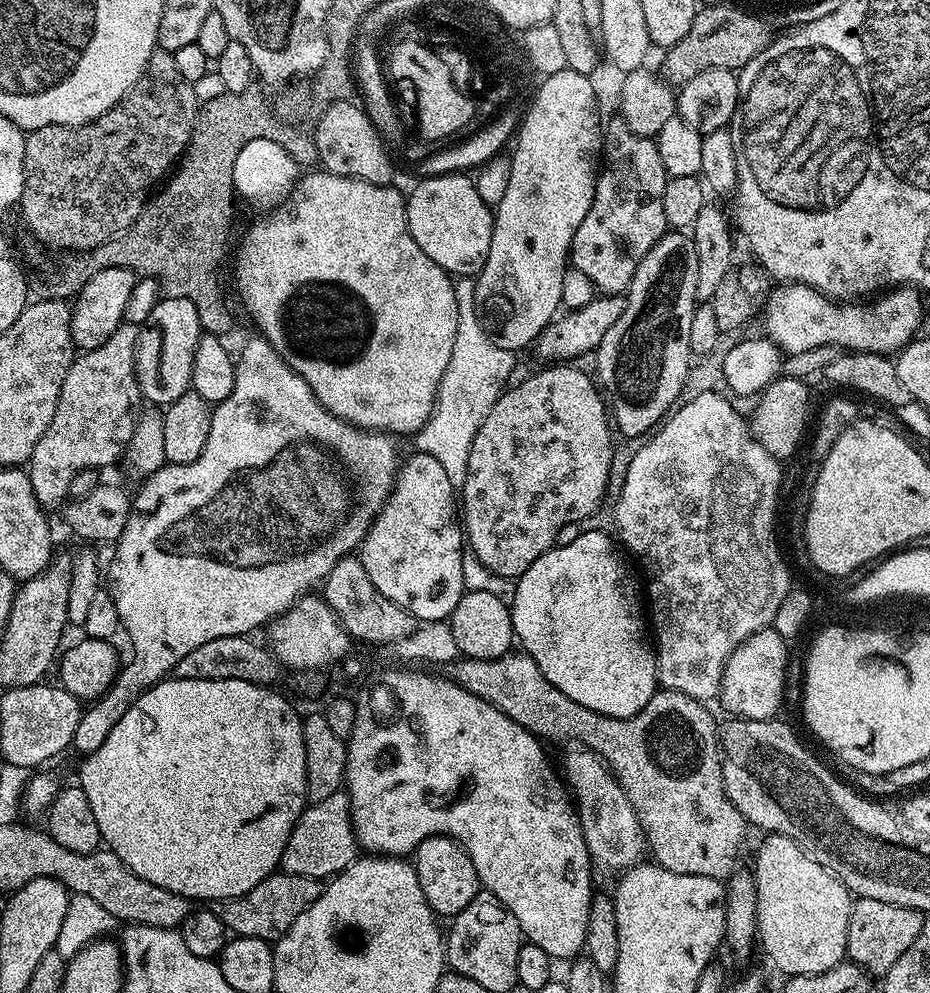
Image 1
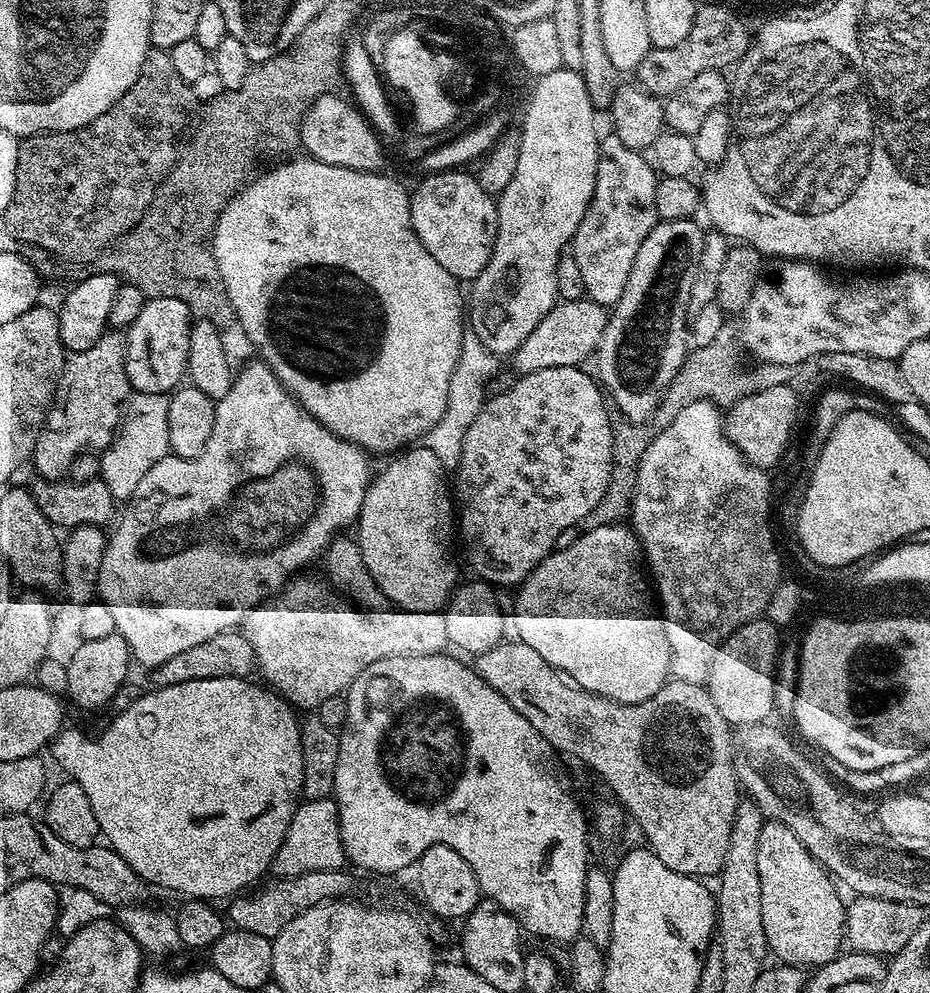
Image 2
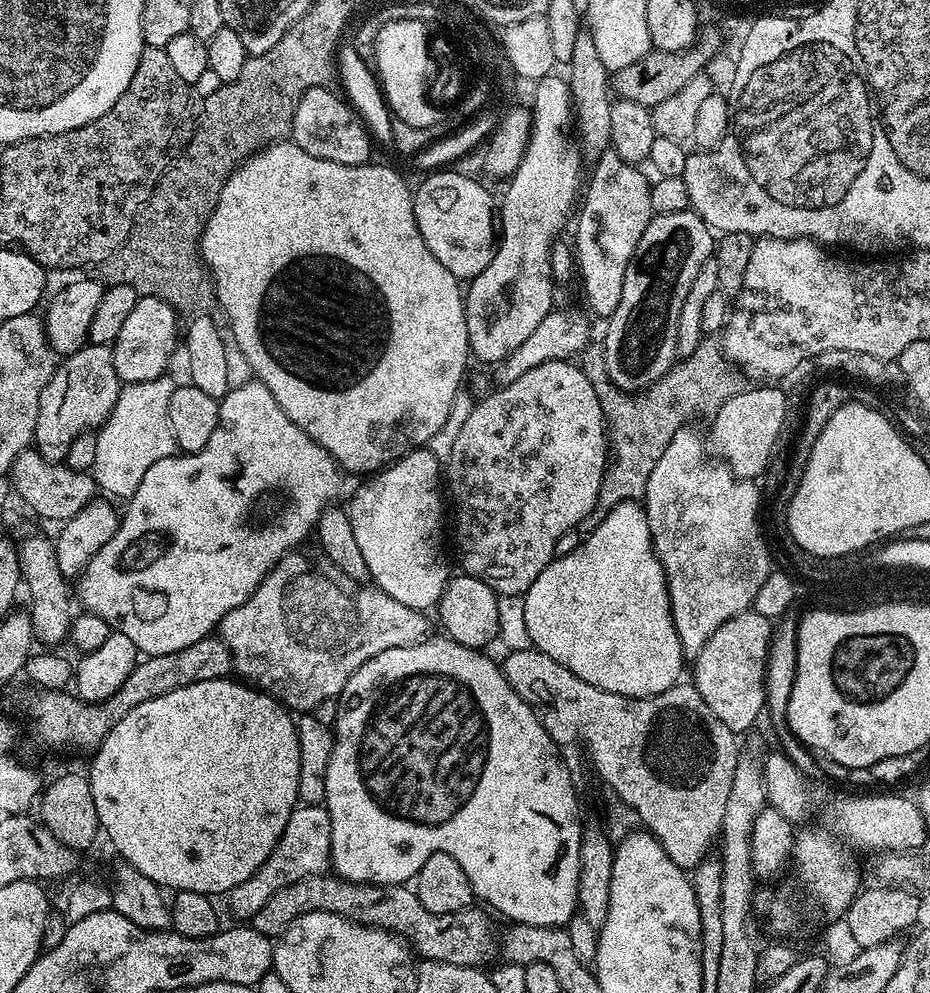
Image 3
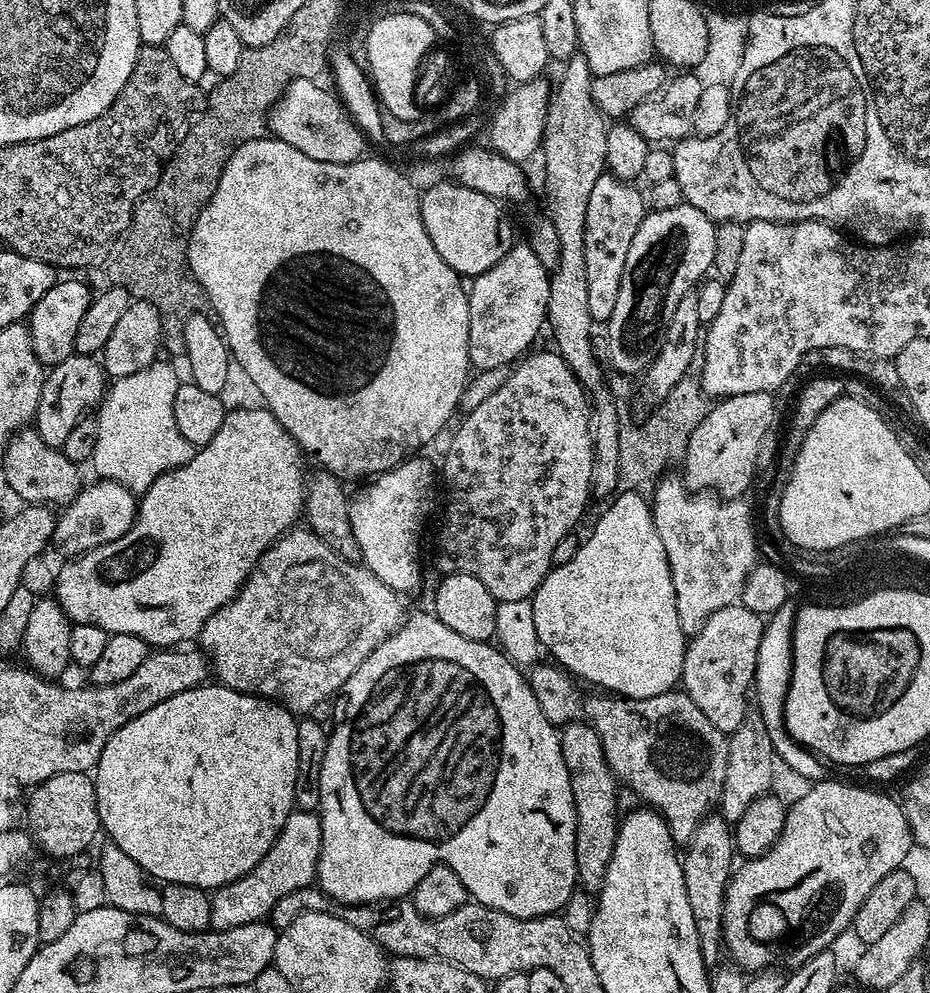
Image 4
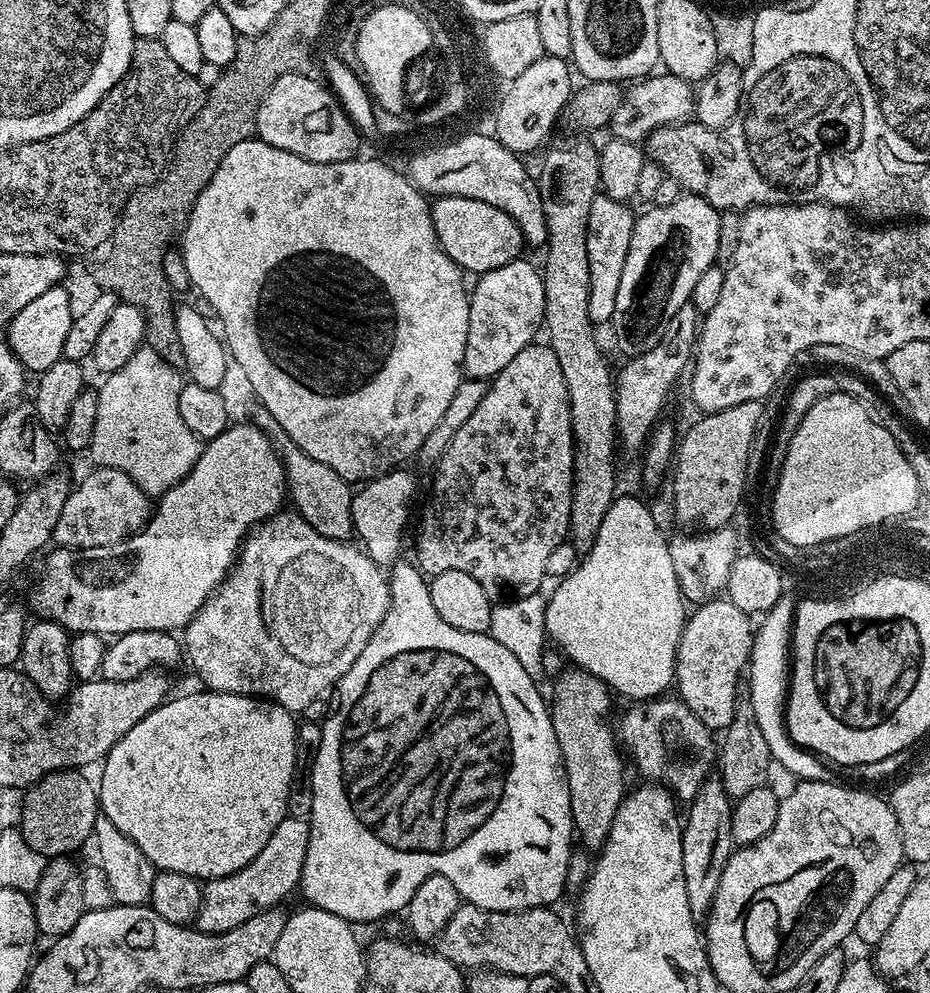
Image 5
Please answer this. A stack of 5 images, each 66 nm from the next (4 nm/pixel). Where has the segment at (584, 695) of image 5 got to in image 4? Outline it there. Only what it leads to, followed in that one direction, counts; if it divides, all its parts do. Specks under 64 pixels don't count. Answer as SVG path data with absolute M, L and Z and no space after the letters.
M573 722L559 729L562 758L570 774L570 790L574 790L576 811L576 879L579 887L591 894L598 894L606 882L606 870L610 870L610 858L614 858L616 832L620 820L616 816L616 775L606 762L602 742L587 722Z

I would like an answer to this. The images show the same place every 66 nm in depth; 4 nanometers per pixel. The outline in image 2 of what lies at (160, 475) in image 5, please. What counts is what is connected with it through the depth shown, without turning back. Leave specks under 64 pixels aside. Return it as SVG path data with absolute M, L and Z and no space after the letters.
M135 393L124 412L117 436L100 456L100 479L118 502L131 499L134 490L154 462L169 455L169 402L166 394Z

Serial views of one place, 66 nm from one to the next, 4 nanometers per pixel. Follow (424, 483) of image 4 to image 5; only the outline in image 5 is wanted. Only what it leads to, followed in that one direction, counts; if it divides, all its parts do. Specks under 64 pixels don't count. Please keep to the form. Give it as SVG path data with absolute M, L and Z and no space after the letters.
M393 470L385 476L361 483L352 498L352 526L359 543L368 556L381 566L388 566L397 559L400 539L408 524L408 503L416 492L416 480L405 470Z

